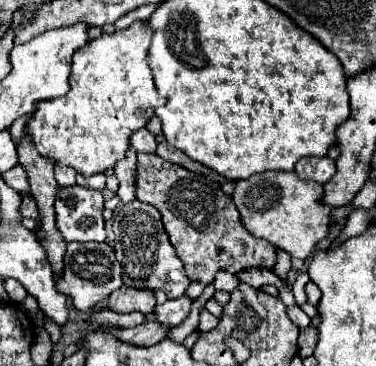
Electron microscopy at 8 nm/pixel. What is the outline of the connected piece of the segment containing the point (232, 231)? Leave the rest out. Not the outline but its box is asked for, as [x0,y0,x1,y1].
[136,153,276,299]

